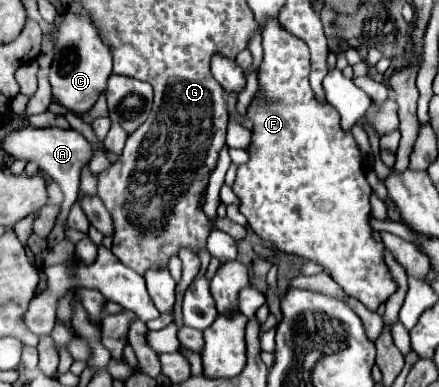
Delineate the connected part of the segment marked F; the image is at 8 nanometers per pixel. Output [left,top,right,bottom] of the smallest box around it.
[233,18,397,310]

